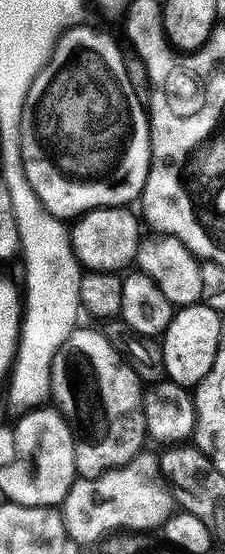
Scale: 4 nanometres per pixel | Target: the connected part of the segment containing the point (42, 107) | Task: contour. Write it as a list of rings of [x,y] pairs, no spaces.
[[[79,24],[75,28],[67,28],[60,35],[60,40],[54,46],[46,66],[42,66],[42,70],[35,76],[30,90],[27,91],[20,127],[20,145],[27,181],[34,186],[35,193],[38,194],[43,205],[60,219],[74,220],[88,211],[103,207],[123,207],[141,195],[152,162],[149,112],[145,101],[140,100],[139,94],[136,93],[136,86],[119,46],[106,33],[99,32],[96,28],[88,28],[86,24]]]

